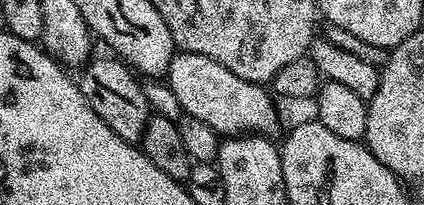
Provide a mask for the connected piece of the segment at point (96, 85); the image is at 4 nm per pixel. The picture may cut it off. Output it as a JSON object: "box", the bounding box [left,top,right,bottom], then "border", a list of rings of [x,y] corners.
{"box":[78,56,150,144],"border":[[[115,56],[108,58],[93,57],[79,71],[78,85],[82,96],[94,108],[94,112],[122,140],[133,144],[139,143],[144,137],[144,129],[150,117],[150,109],[141,79],[121,59]]]}

